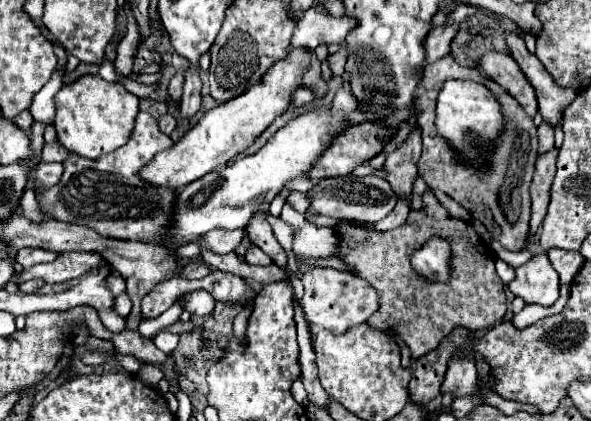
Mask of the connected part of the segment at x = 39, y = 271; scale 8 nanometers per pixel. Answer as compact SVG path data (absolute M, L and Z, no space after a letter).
M63 253L53 263L39 263L23 269L19 281L41 277L45 283L63 283L83 275L83 271L91 271L91 267L99 267L99 263L103 263L103 259L97 253Z

